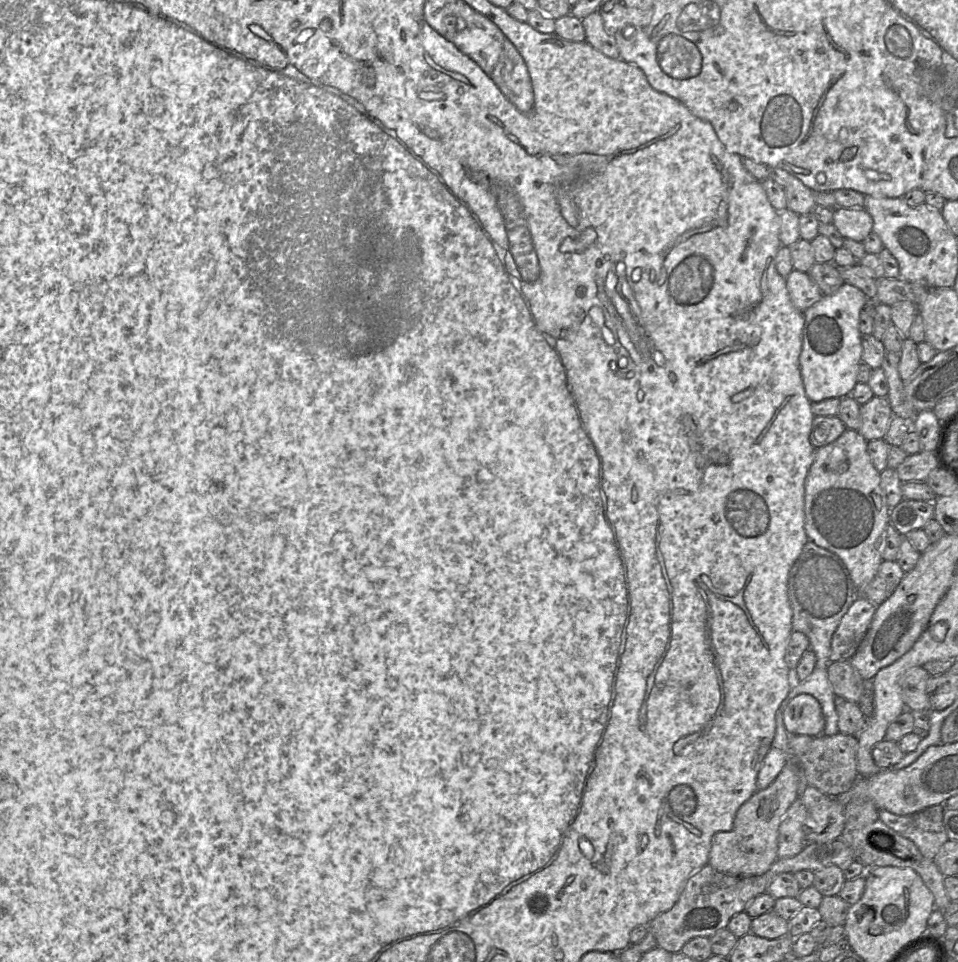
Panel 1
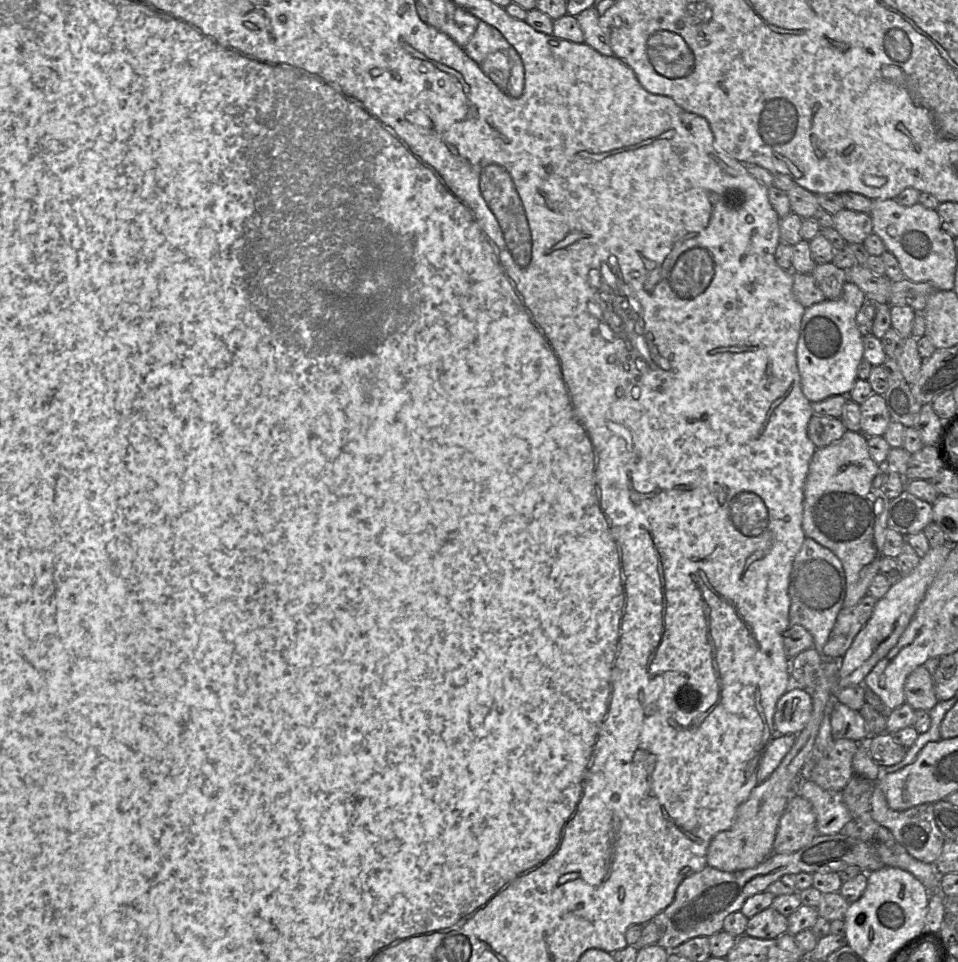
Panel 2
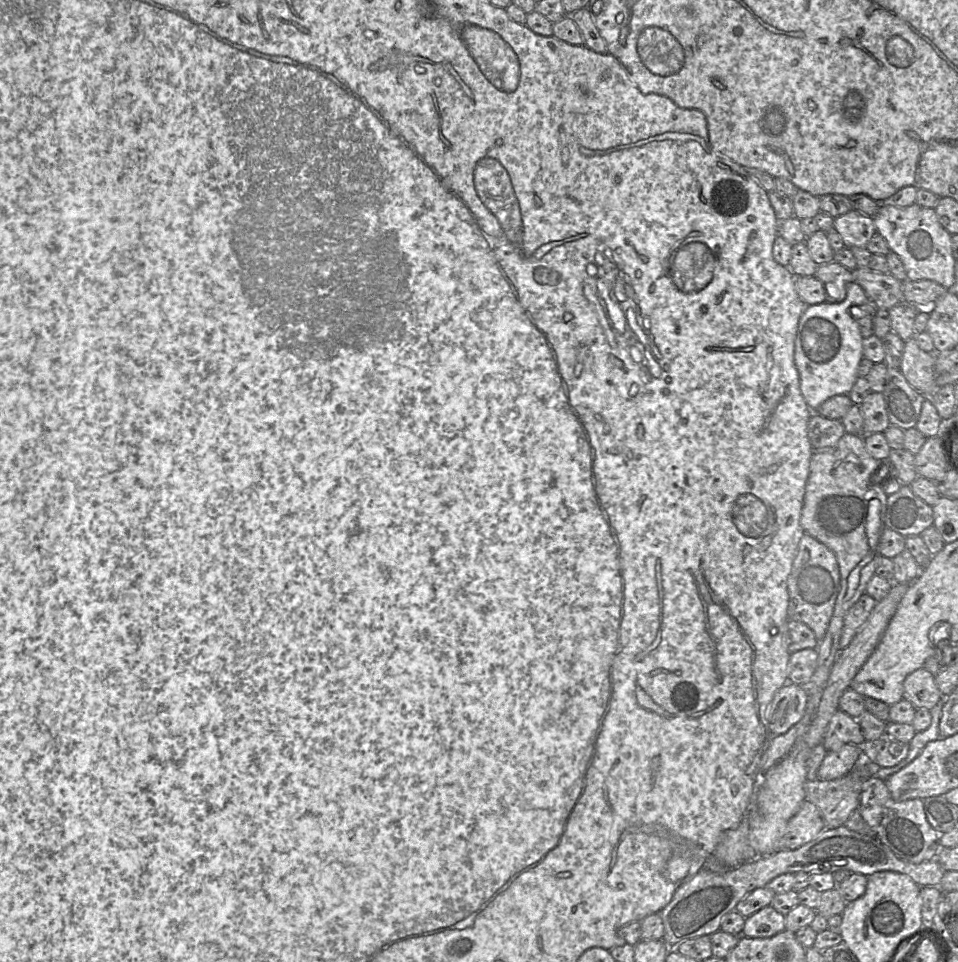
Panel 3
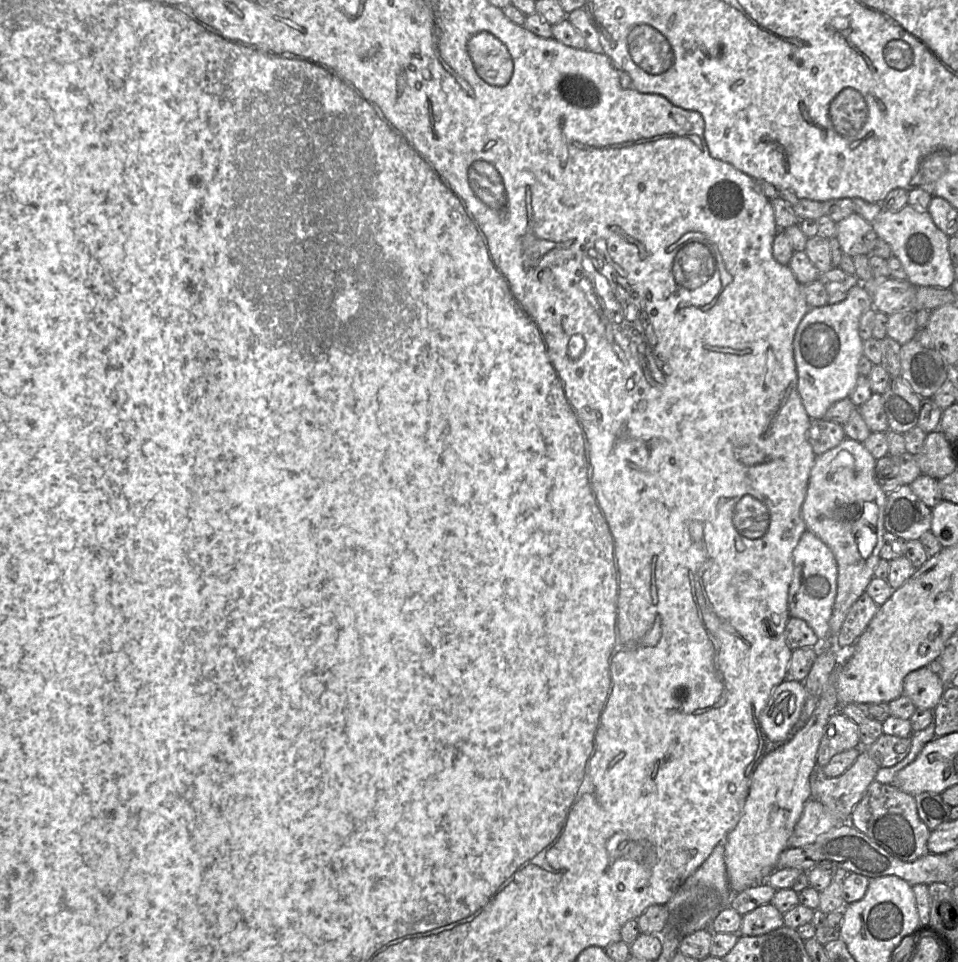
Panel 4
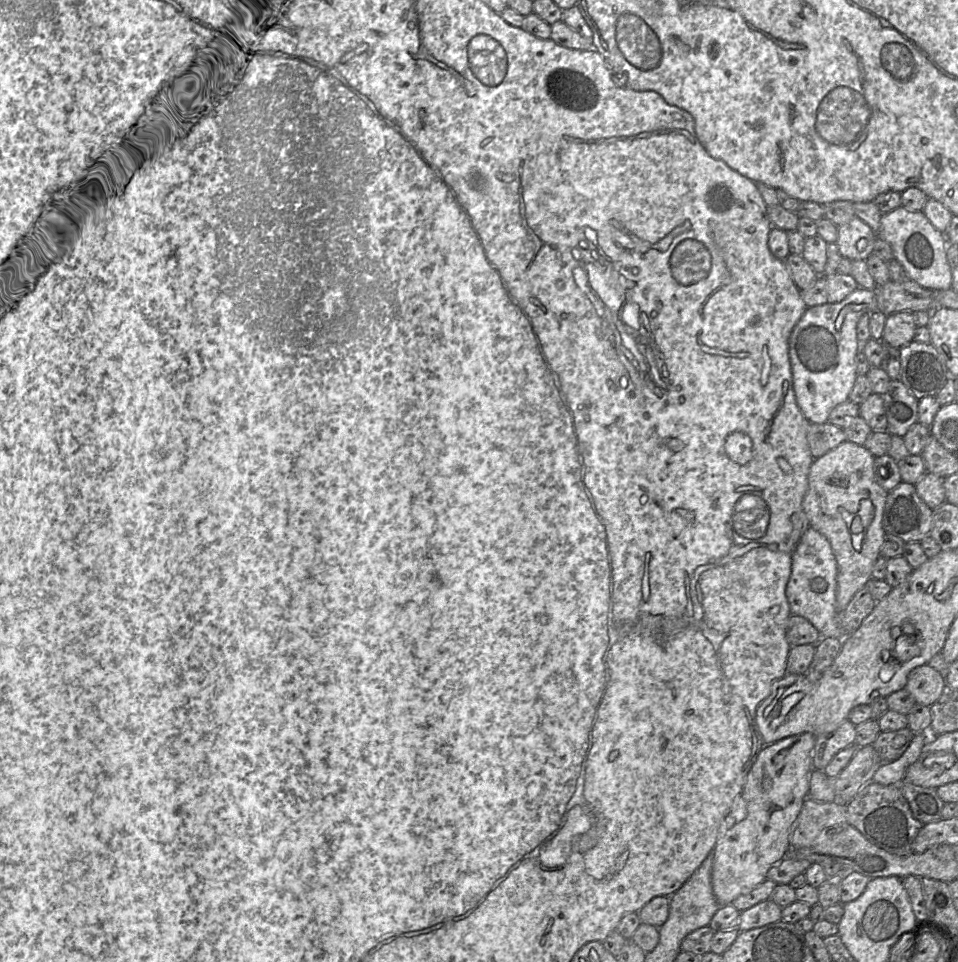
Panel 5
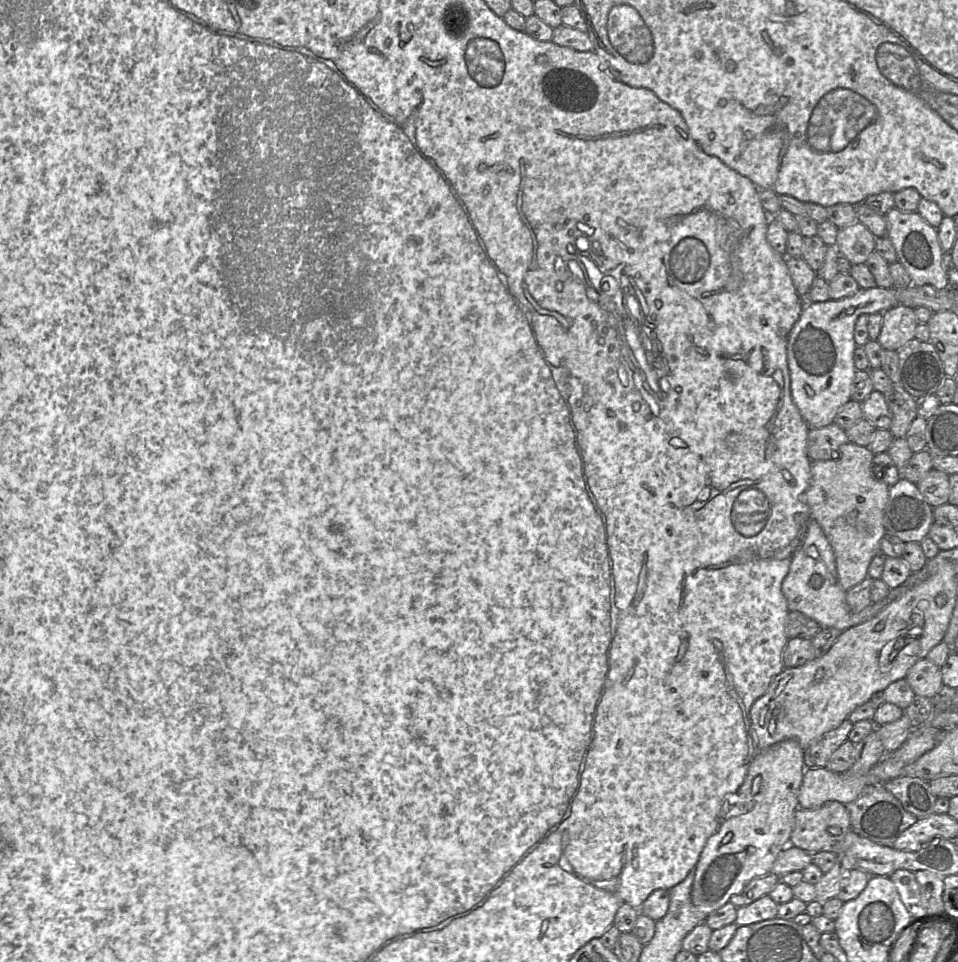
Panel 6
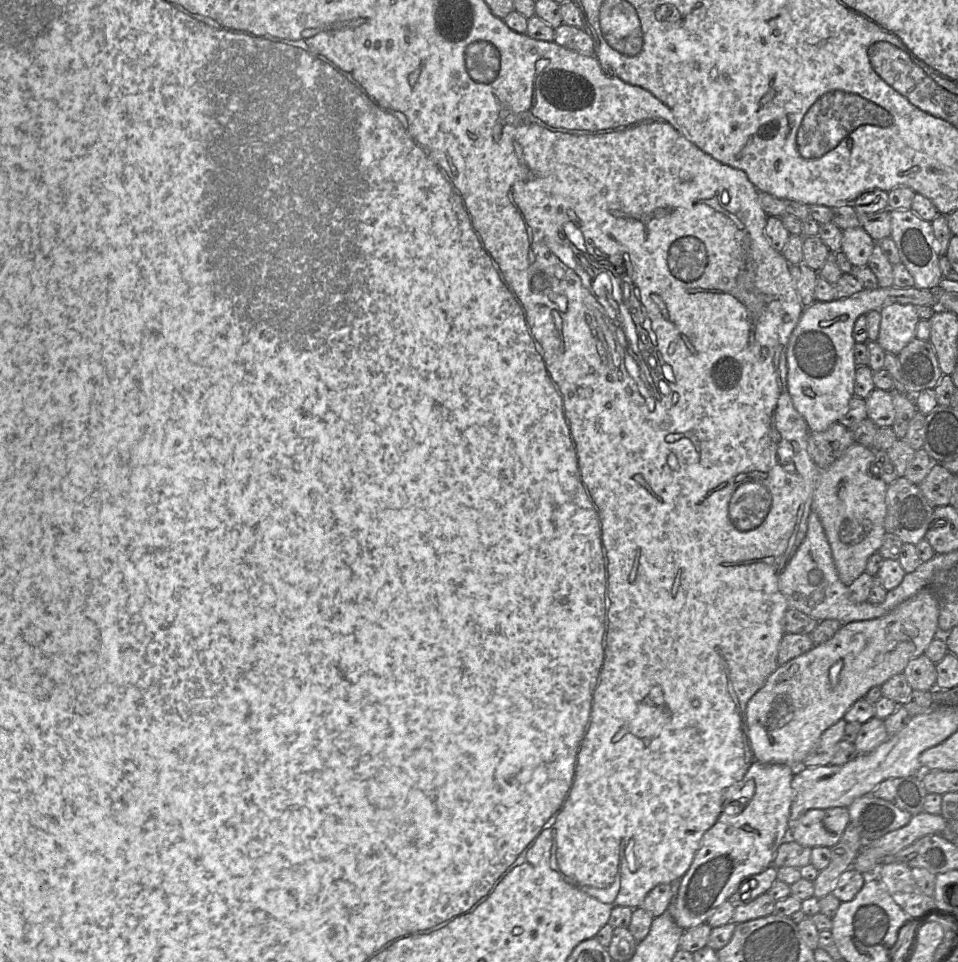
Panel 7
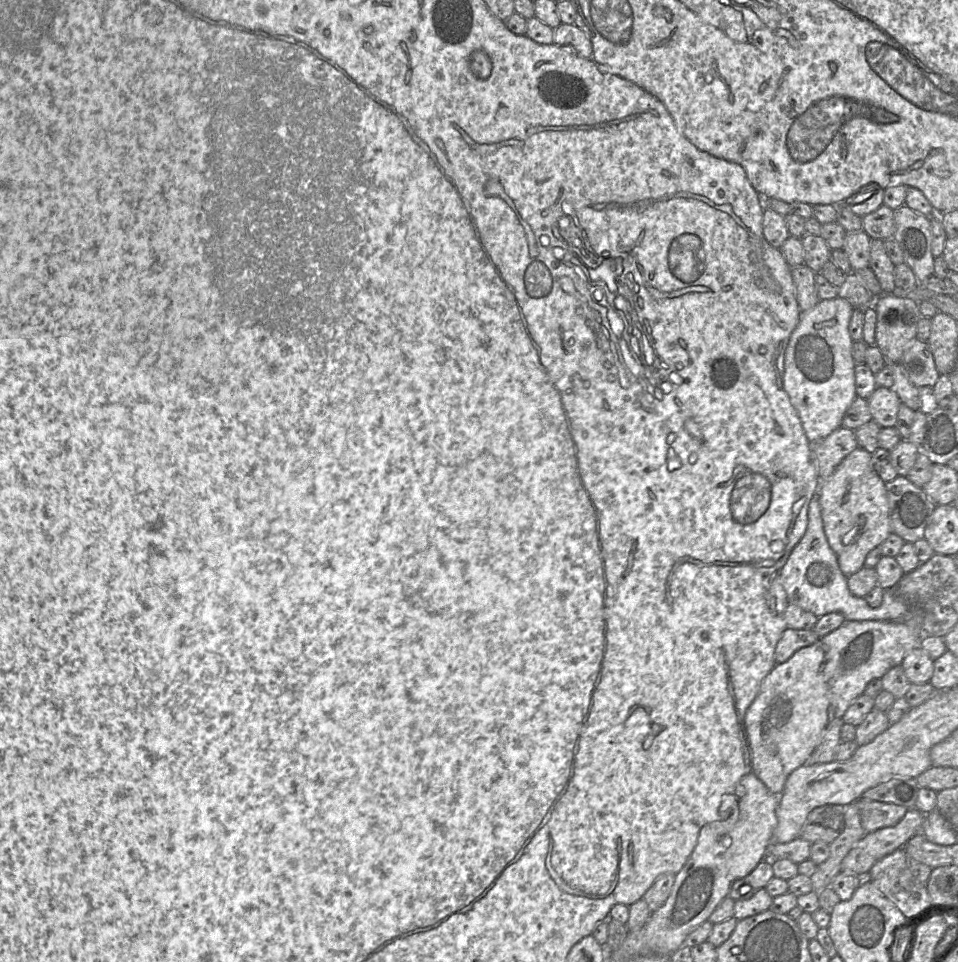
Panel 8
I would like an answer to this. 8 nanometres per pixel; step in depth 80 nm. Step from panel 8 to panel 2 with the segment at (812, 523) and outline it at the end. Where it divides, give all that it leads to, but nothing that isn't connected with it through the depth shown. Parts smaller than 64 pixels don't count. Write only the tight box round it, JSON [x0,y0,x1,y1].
[789,537,845,653]

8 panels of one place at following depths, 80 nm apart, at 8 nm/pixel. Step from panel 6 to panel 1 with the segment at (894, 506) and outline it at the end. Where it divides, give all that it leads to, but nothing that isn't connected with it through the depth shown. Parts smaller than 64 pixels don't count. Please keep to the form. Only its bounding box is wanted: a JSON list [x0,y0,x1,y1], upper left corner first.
[890,499,934,535]

